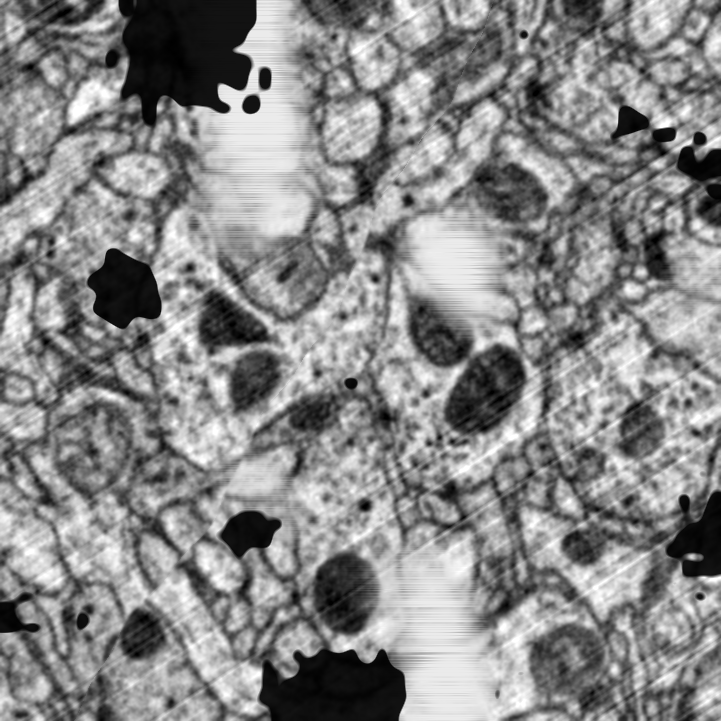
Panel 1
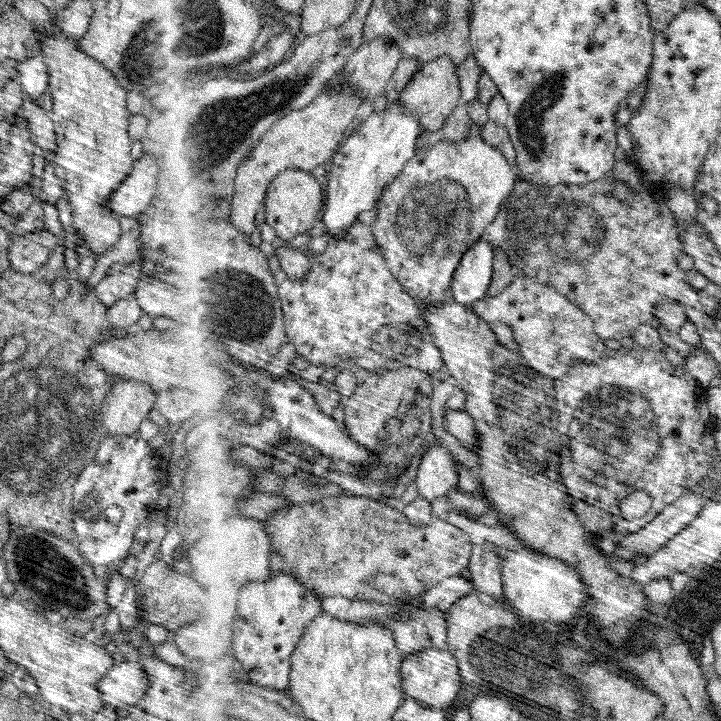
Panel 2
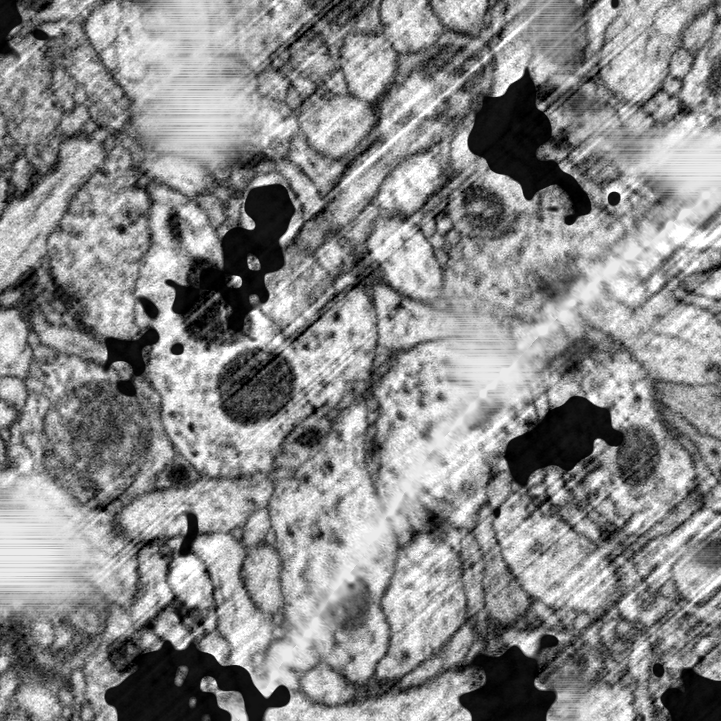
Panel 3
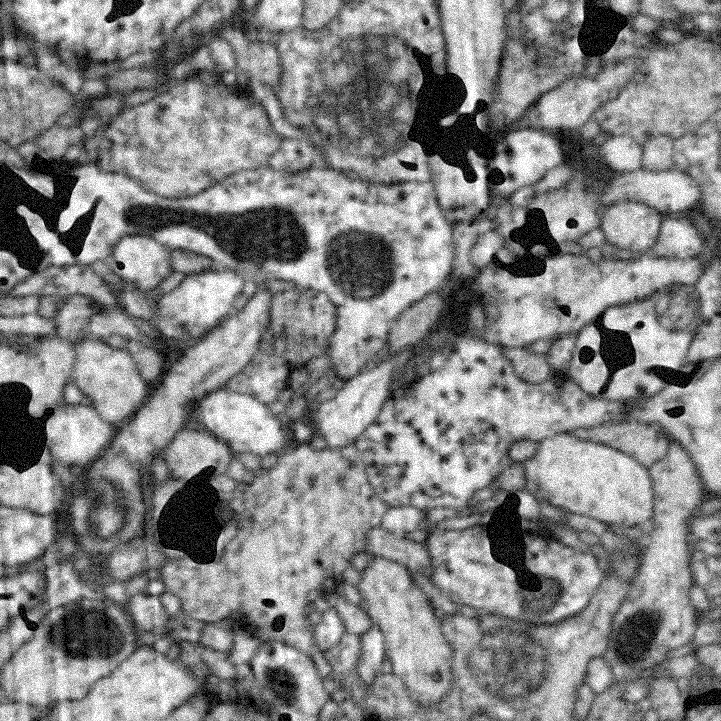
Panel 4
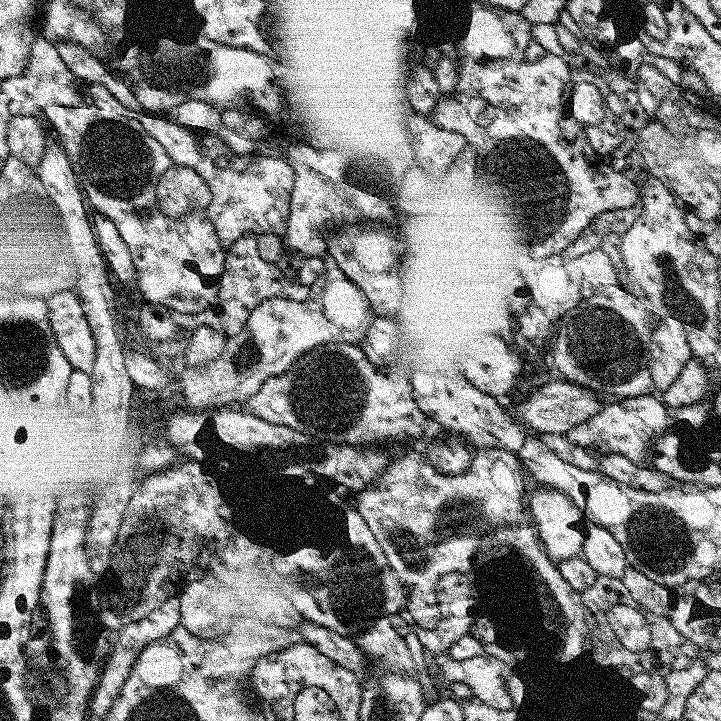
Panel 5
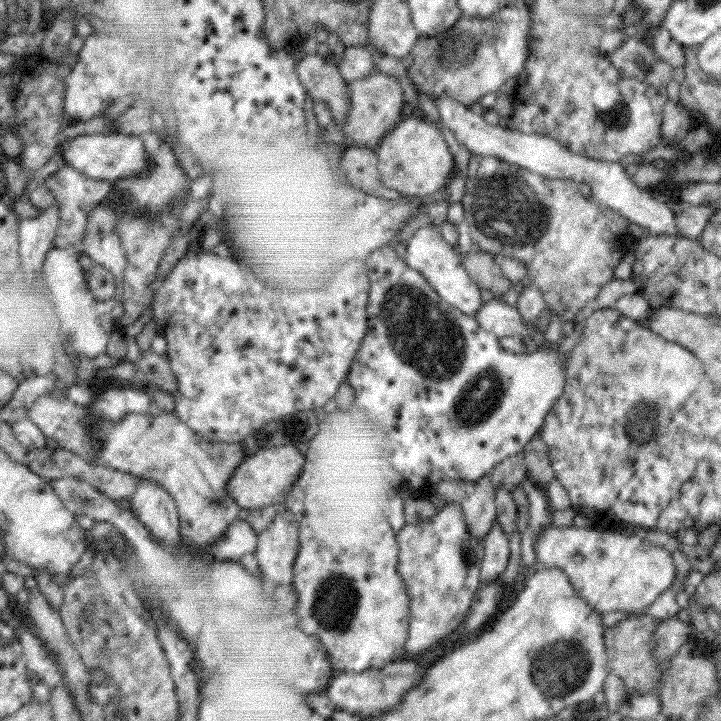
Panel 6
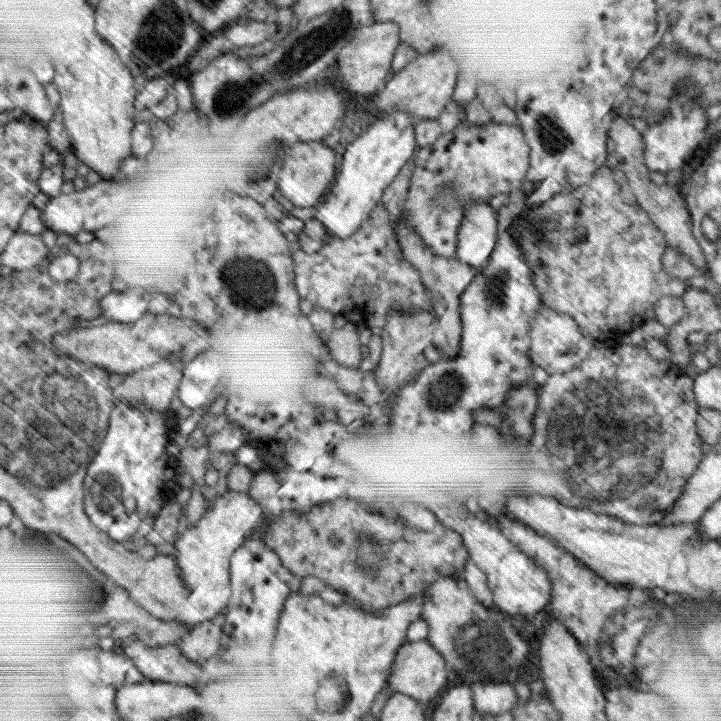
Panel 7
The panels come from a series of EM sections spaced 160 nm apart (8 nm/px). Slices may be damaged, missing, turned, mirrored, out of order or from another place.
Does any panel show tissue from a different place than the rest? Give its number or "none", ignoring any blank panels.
5

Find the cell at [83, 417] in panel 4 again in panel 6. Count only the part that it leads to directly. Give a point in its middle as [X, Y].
[391, 31]

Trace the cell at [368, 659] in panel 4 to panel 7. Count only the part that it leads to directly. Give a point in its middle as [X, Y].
[127, 307]

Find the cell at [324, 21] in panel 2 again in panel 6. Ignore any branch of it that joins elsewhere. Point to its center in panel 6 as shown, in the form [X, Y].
[433, 5]

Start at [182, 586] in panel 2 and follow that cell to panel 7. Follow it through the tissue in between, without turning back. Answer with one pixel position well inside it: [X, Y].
[27, 440]

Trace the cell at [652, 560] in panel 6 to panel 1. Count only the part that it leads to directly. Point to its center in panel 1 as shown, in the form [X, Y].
[606, 574]

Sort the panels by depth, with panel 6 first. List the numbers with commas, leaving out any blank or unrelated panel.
6, 1, 3, 4, 7, 2

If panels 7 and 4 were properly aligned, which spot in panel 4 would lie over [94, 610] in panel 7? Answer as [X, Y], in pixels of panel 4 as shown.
[674, 574]

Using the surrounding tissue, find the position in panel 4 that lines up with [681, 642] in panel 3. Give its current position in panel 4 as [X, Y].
[709, 604]

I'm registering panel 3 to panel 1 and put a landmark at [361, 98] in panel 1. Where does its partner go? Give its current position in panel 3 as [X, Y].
[361, 93]

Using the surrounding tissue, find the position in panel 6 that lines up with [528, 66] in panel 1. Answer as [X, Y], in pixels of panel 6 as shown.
[520, 79]

